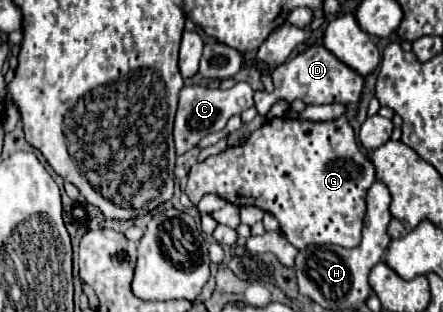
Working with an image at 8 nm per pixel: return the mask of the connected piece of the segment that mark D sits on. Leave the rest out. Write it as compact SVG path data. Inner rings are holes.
M312 45L310 49L288 59L284 65L274 69L272 79L274 79L274 91L272 93L266 93L264 90L257 91L257 97L261 96L261 102L266 102L256 103L256 111L262 117L266 117L270 107L282 99L286 99L288 103L292 103L294 99L302 99L306 105L358 103L360 93L362 93L362 85L364 85L364 77L358 75L348 65L344 65L342 61L338 61L324 45ZM267 95L268 97L266 97Z

